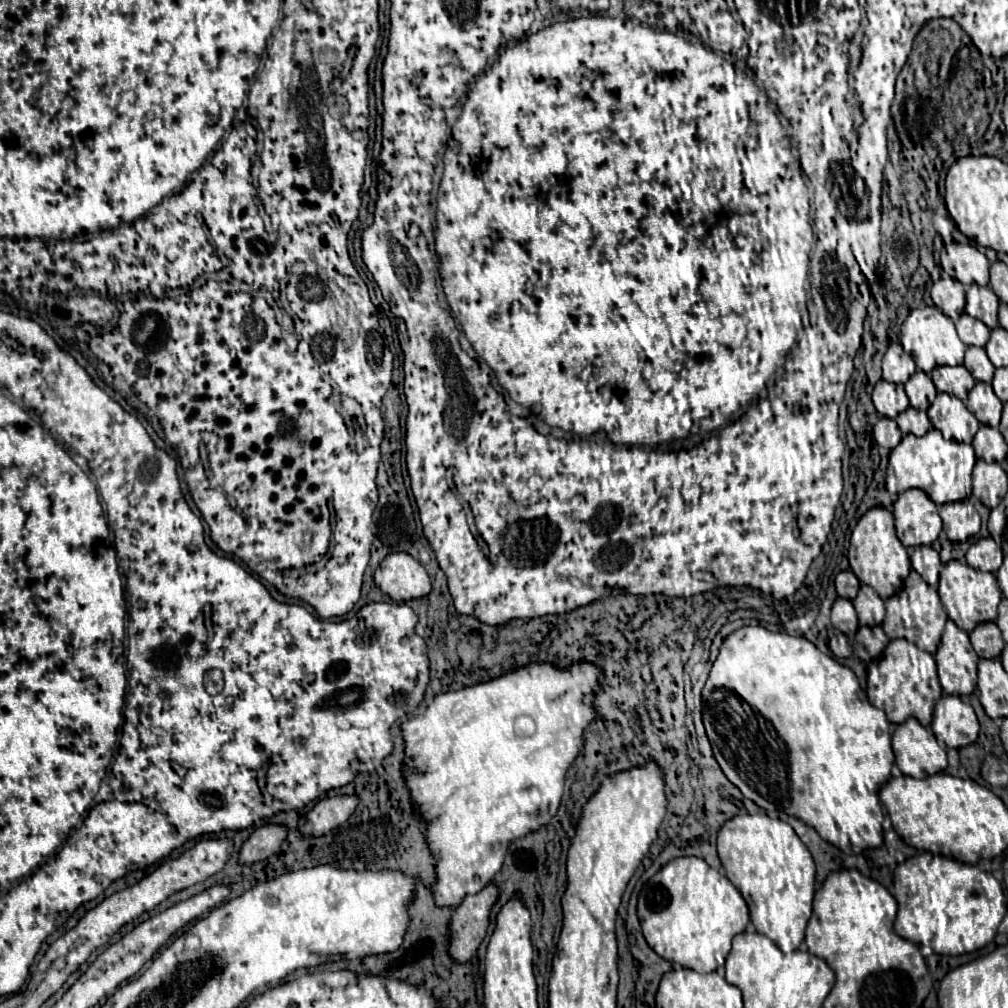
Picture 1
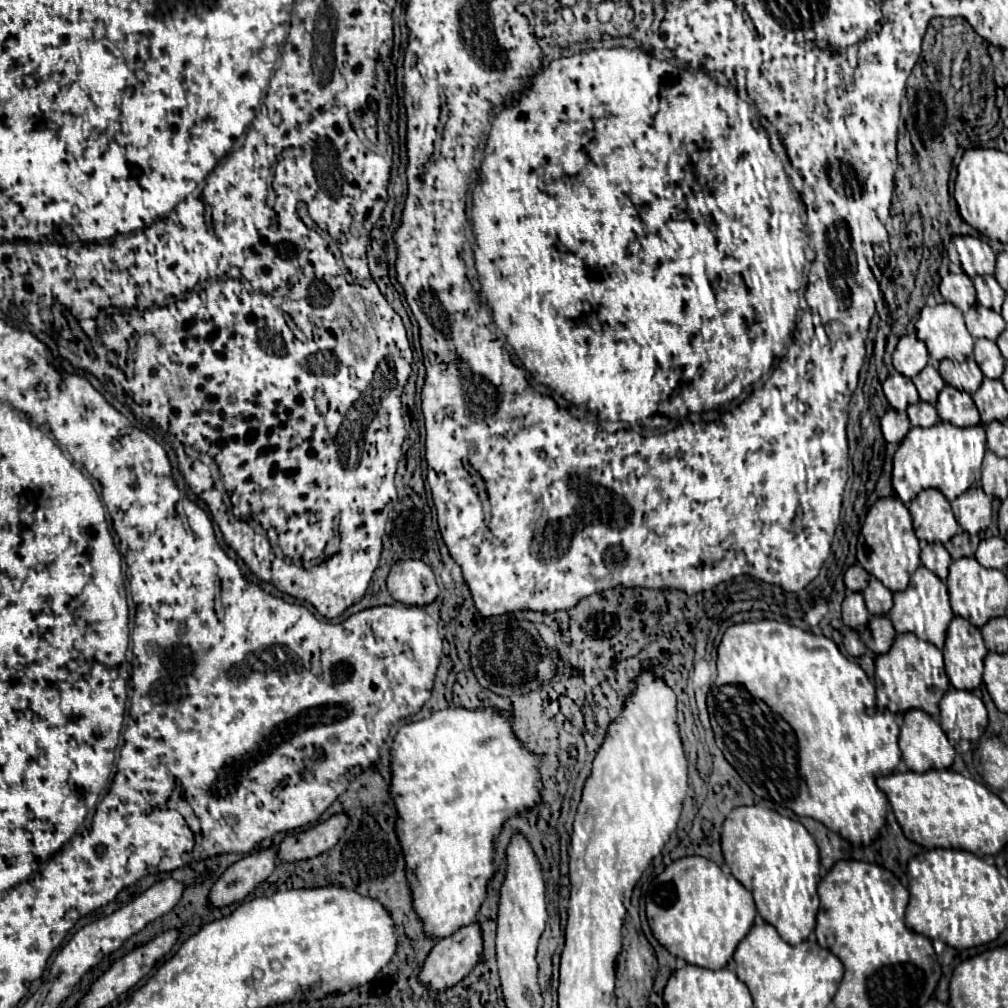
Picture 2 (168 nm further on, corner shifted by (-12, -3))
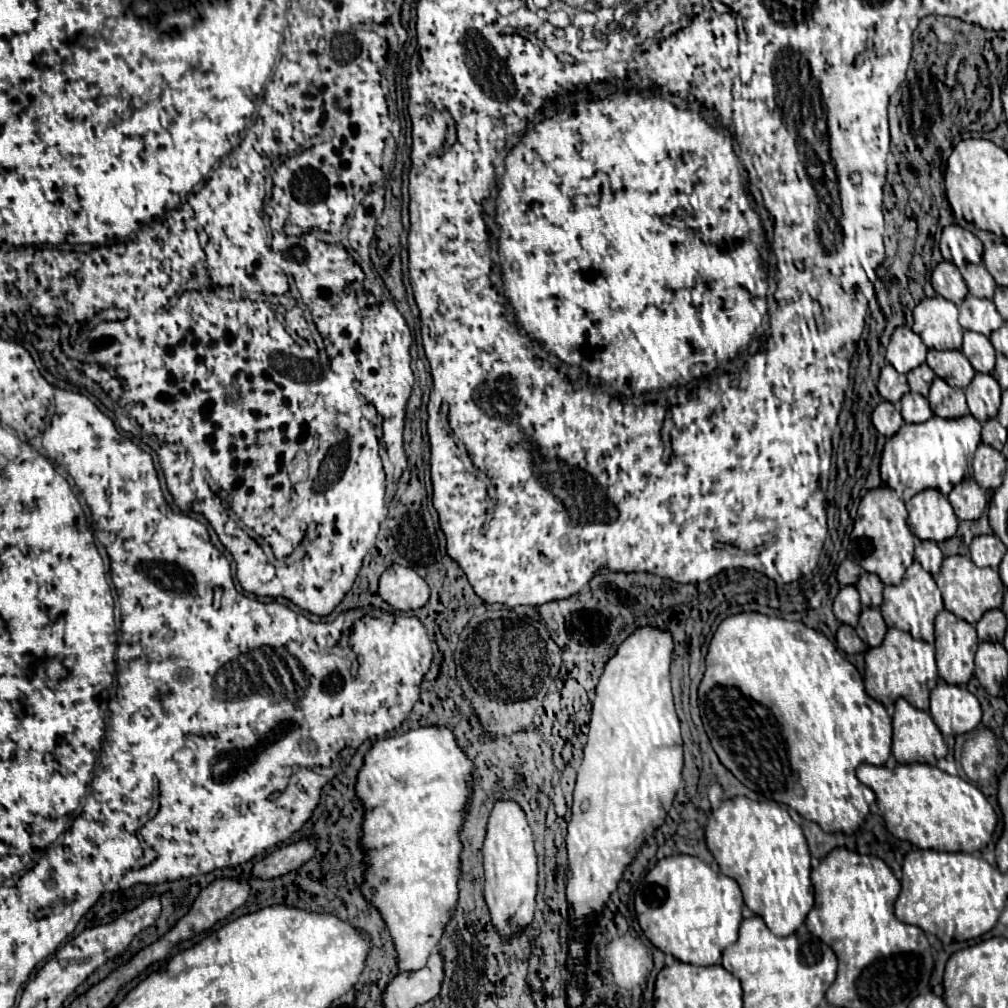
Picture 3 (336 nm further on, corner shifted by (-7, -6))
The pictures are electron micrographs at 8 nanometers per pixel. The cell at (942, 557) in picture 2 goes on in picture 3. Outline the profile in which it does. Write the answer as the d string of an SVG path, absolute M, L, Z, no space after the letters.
M917 540L915 544L915 560L933 576L937 576L941 562L943 562L943 552L939 550L939 546L931 540Z

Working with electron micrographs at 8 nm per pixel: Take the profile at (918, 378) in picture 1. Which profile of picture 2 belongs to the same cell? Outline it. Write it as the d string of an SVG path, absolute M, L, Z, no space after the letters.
M932 363L926 365L912 381L914 381L914 385L916 385L918 393L920 393L920 399L926 401L926 403L932 403L932 405L936 403L940 391L942 391L944 385L946 385L946 383L942 381L938 369L936 369Z

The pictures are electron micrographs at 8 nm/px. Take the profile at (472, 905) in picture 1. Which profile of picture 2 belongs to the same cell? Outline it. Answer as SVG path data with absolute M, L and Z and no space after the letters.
M474 921L468 927L460 927L458 931L454 931L448 937L442 937L434 949L430 951L430 955L424 961L424 967L420 971L420 979L432 989L432 991L440 991L446 987L456 985L460 979L464 979L464 975L468 975L472 971L472 967L476 967L476 963L480 963L482 959L482 949L484 949L484 941L482 941L482 931L480 925Z

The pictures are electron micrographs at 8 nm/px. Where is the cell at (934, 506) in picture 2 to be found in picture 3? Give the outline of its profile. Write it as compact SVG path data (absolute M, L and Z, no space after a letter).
M927 488L915 494L907 502L909 512L909 530L921 540L943 542L957 532L959 518L955 516L947 496L939 494L939 490Z

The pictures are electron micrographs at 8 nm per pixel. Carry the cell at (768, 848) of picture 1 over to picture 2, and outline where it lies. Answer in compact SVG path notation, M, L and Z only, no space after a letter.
M758 805L738 807L724 821L722 853L732 875L754 895L760 917L776 927L786 943L808 939L818 913L820 855L804 825Z

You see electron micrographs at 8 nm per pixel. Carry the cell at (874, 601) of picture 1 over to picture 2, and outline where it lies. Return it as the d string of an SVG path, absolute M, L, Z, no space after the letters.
M870 579L868 587L862 591L866 607L870 611L870 615L888 615L894 601L892 601L892 591L888 591L878 579Z

